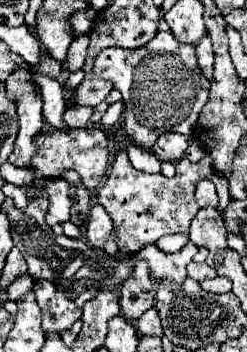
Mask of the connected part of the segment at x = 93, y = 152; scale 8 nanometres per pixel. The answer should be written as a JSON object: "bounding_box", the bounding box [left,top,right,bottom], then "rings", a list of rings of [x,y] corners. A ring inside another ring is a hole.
{"bounding_box":[32,128,108,188],"rings":[[[50,128],[36,136],[38,152],[32,158],[32,166],[38,168],[46,178],[60,178],[62,170],[76,170],[82,176],[86,188],[96,188],[100,180],[106,176],[108,168],[108,138],[100,128],[74,128],[62,132],[58,128]]]}

